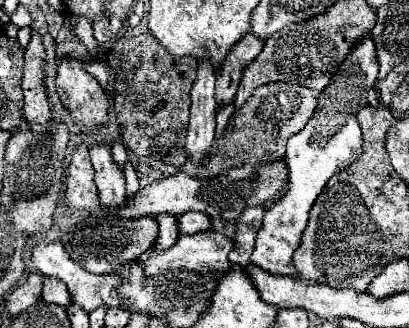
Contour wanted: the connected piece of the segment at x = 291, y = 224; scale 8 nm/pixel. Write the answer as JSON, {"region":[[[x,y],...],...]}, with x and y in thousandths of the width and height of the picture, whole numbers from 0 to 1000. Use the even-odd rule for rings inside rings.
{"region":[[[897,104],[873,122],[848,177],[834,189],[824,220],[814,226],[804,262],[790,268],[780,287],[780,323],[751,384],[707,421],[702,433],[702,512],[707,512],[707,585],[672,616],[643,659],[643,689],[628,713],[623,762],[614,774],[614,799],[623,811],[638,811],[643,823],[663,835],[687,841],[726,841],[726,823],[716,817],[711,780],[721,756],[731,750],[736,713],[751,689],[756,640],[775,598],[785,591],[800,549],[824,530],[834,512],[848,512],[873,476],[883,476],[883,384],[873,372],[873,341],[902,317],[897,293],[912,256],[922,250],[922,159],[917,128]]]}

